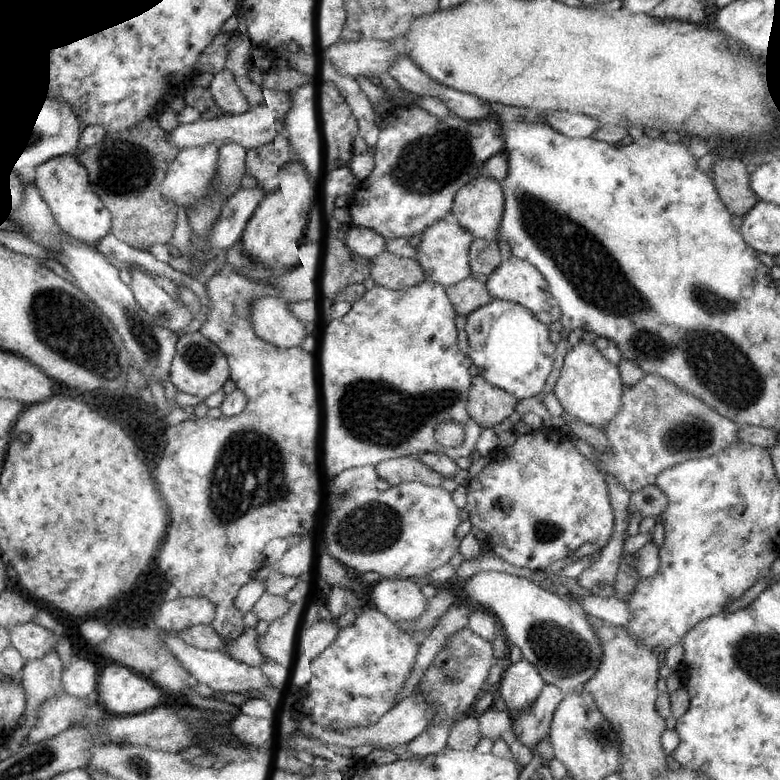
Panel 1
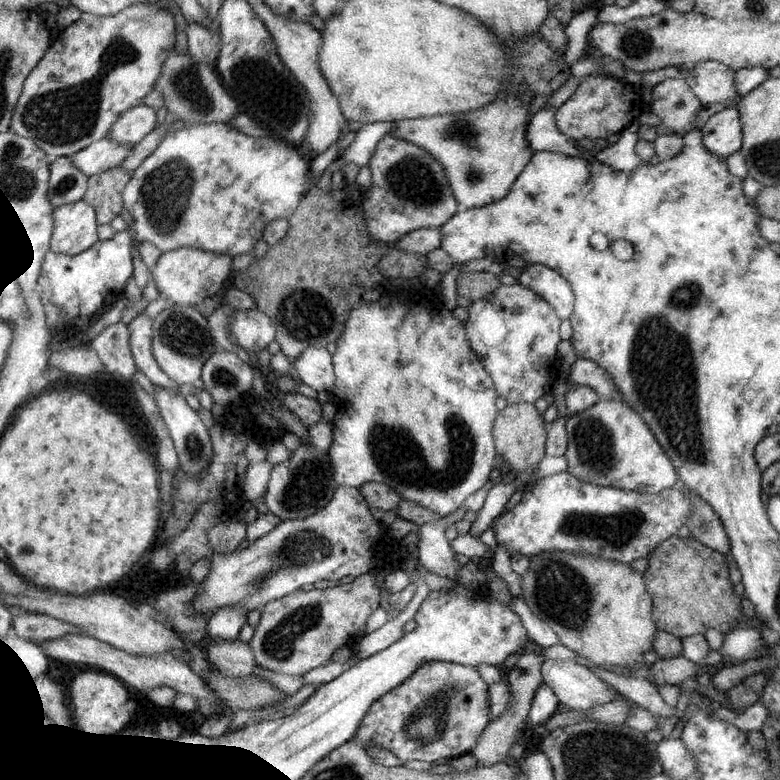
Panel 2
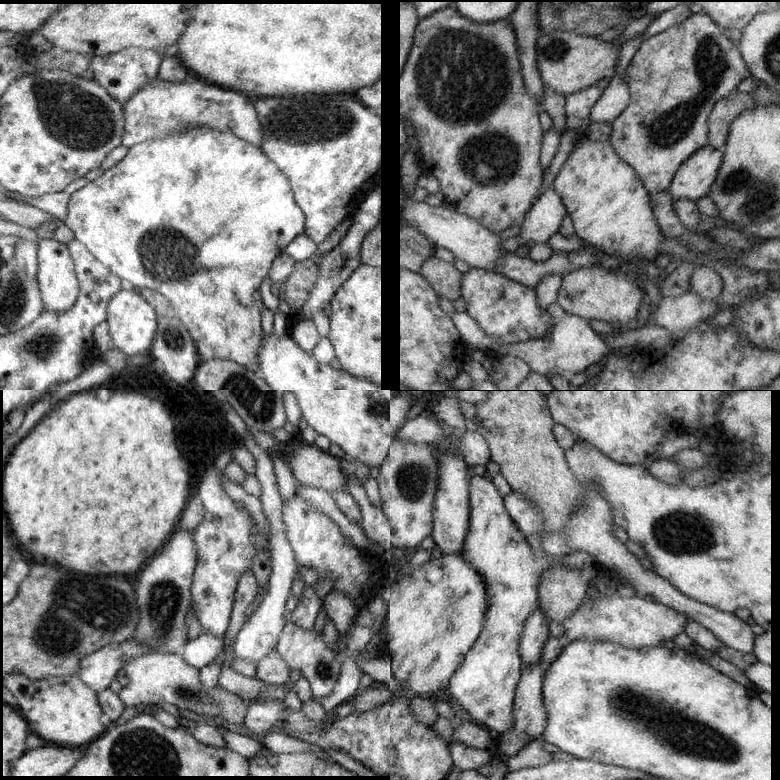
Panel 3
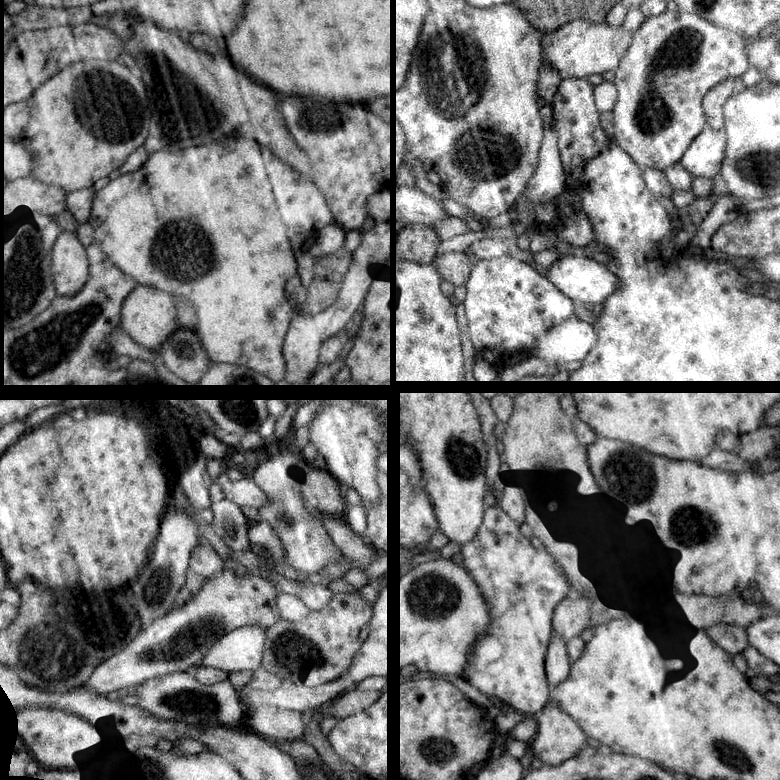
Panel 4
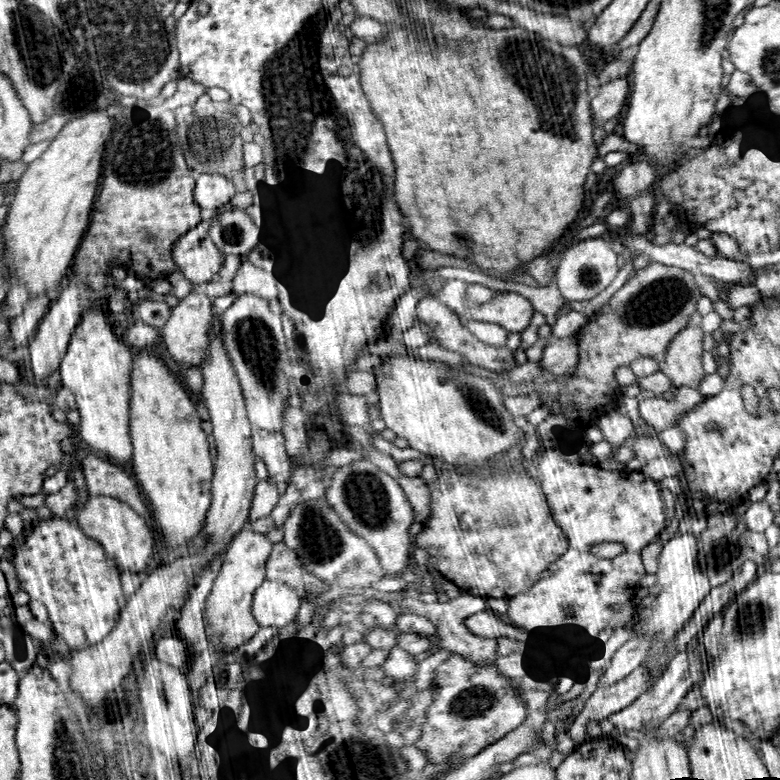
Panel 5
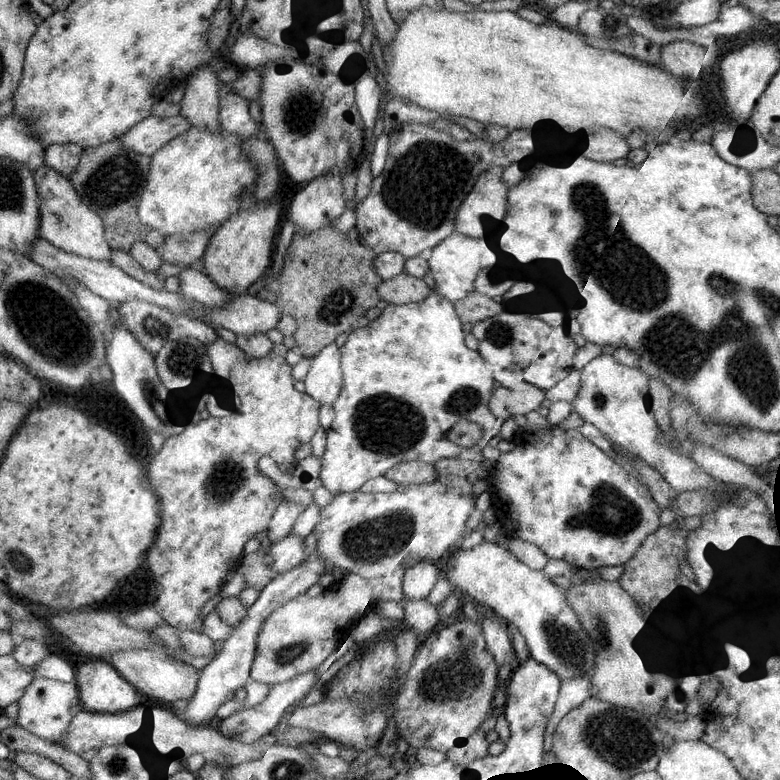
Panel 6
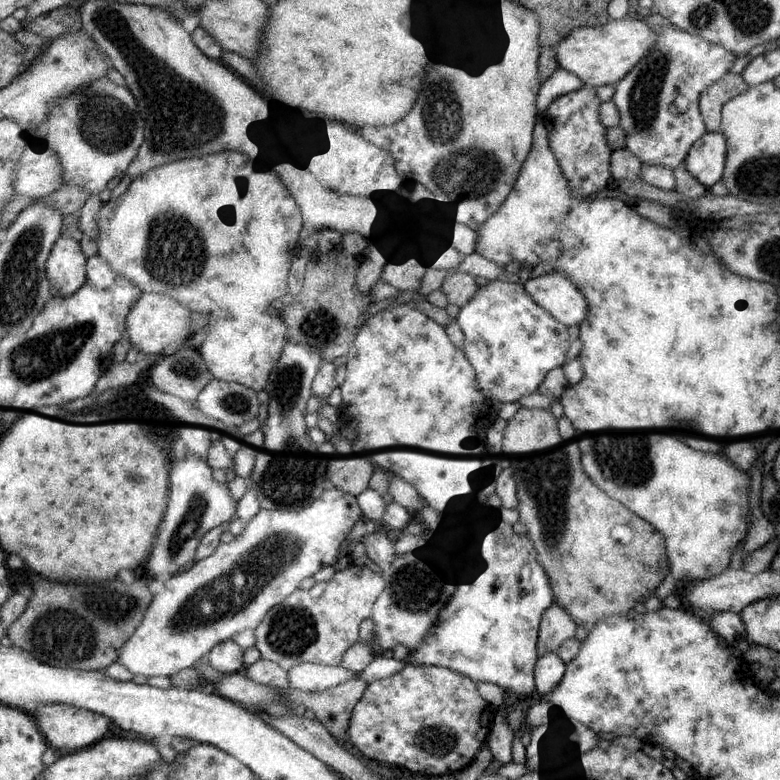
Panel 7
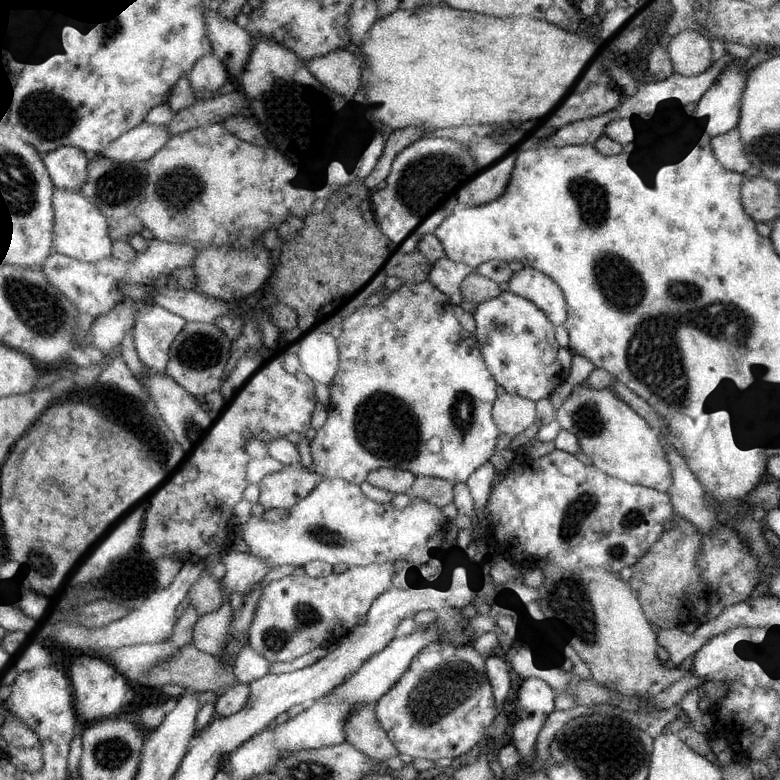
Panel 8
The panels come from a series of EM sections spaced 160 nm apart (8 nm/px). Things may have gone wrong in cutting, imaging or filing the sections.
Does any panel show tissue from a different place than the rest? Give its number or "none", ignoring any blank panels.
5

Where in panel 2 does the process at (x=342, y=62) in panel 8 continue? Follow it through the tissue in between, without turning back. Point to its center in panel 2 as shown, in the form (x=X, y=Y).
(x=299, y=45)

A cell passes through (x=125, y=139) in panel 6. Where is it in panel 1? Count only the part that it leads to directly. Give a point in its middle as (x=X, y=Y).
(x=261, y=127)

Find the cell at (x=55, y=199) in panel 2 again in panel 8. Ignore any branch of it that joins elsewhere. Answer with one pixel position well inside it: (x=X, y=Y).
(x=69, y=168)

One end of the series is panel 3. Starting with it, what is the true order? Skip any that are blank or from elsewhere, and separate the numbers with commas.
3, 4, 7, 2, 8, 6, 1

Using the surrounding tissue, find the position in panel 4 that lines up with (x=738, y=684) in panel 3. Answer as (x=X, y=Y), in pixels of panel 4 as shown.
(x=734, y=683)

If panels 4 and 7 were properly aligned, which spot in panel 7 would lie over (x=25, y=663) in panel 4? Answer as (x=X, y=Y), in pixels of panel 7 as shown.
(x=29, y=650)

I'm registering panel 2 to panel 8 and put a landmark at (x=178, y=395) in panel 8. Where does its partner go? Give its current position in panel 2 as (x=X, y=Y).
(x=163, y=379)

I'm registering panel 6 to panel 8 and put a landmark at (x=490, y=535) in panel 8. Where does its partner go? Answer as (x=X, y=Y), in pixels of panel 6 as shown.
(x=504, y=510)

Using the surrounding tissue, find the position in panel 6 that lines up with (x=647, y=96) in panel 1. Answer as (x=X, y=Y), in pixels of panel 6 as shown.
(x=652, y=120)

